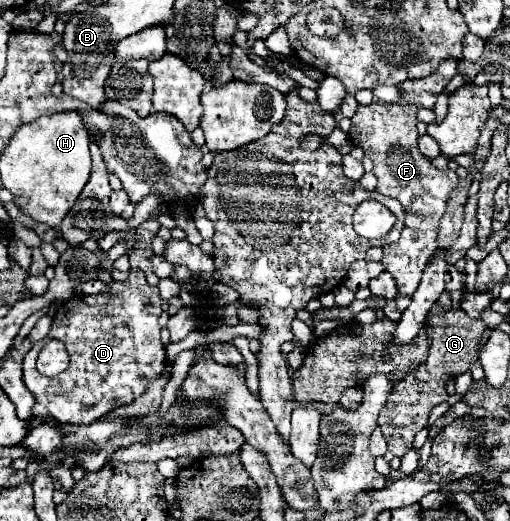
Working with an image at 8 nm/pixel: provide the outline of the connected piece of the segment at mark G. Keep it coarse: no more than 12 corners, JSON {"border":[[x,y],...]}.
{"border":[[433,306],[429,360],[395,384],[377,420],[403,458],[469,370],[485,332]]}

